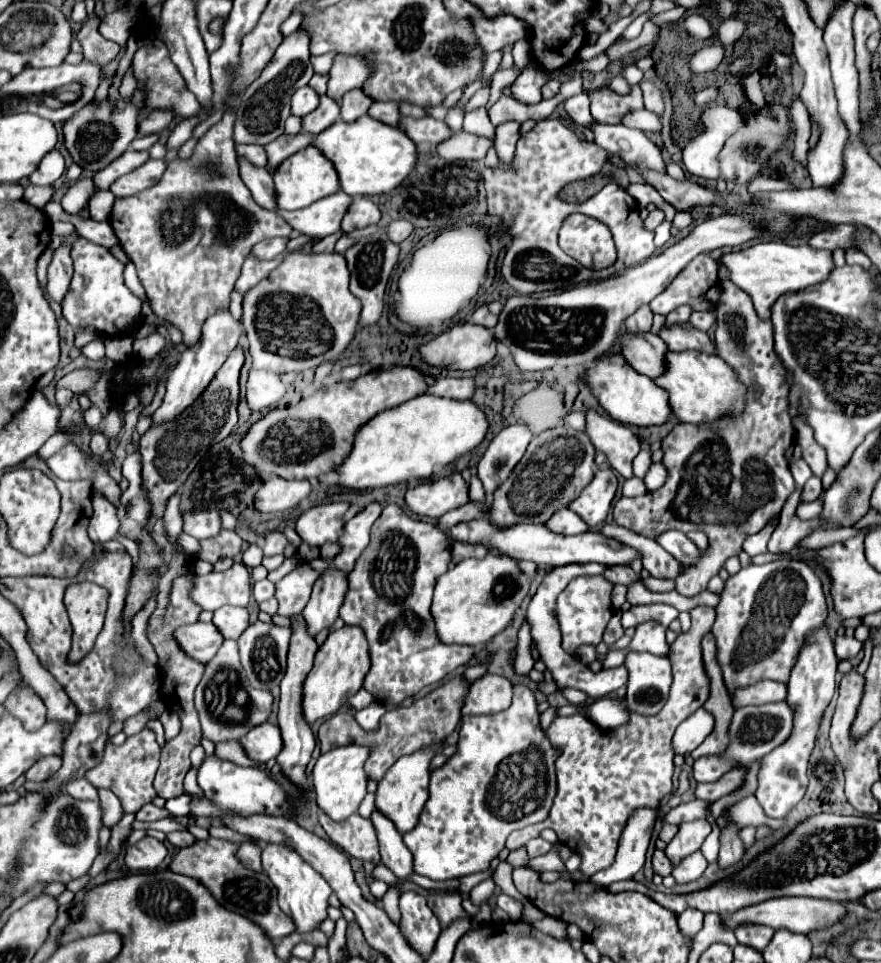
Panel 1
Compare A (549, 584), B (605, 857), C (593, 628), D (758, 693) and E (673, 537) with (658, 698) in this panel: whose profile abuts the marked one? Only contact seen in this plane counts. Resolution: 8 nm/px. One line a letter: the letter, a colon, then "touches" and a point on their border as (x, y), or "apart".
A: touches (627, 673)
B: touches (667, 696)
C: apart
D: apart
E: apart

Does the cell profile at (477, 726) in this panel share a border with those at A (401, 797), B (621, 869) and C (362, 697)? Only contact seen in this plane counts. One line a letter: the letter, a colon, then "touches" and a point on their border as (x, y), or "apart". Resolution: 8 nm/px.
A: touches (424, 805)
B: apart
C: apart

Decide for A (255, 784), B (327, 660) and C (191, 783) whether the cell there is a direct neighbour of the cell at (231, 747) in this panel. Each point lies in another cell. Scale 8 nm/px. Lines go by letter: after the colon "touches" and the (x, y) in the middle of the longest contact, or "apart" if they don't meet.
A: touches (235, 762)
B: apart
C: apart

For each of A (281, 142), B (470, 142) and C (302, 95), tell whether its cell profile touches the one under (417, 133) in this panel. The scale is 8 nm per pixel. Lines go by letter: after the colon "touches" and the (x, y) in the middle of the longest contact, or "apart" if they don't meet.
A: apart
B: touches (443, 140)
C: apart

